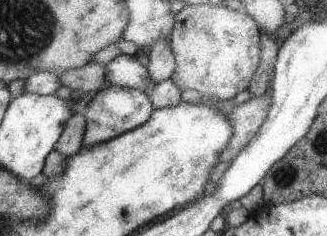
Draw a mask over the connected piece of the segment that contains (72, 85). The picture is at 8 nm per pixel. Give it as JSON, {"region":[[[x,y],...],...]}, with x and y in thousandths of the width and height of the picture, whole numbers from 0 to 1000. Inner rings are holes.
{"region":[[[278,263],[251,292],[202,297],[180,318],[180,339],[193,364],[208,364],[223,386],[260,390],[275,407],[330,356],[321,339],[321,280],[294,263]]]}

